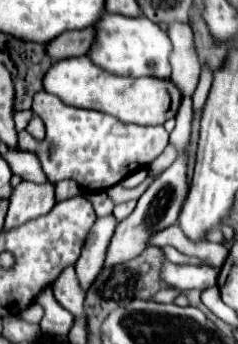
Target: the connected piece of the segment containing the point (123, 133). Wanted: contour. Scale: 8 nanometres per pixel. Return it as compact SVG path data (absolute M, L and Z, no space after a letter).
M39 91L33 97L33 113L37 113L45 123L45 139L17 135L17 145L21 151L31 151L39 157L41 169L45 169L45 175L51 183L75 179L83 189L103 191L117 185L129 173L147 167L163 153L165 145L169 143L169 133L161 125L127 125L101 111L65 105L59 97L45 91Z

